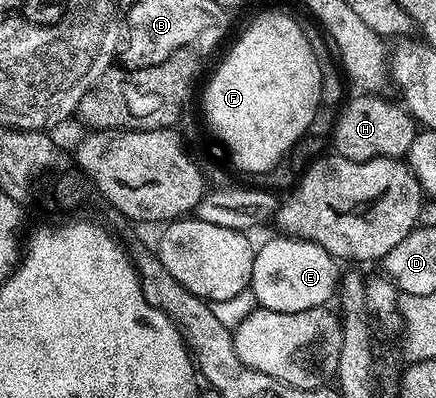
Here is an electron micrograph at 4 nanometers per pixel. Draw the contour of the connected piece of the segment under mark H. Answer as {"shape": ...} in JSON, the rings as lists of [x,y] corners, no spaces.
{"shape":[[[357,95],[344,102],[341,114],[333,125],[333,145],[336,156],[352,161],[370,161],[380,157],[404,158],[419,132],[418,122],[409,116],[409,110],[397,105],[385,95]]]}

